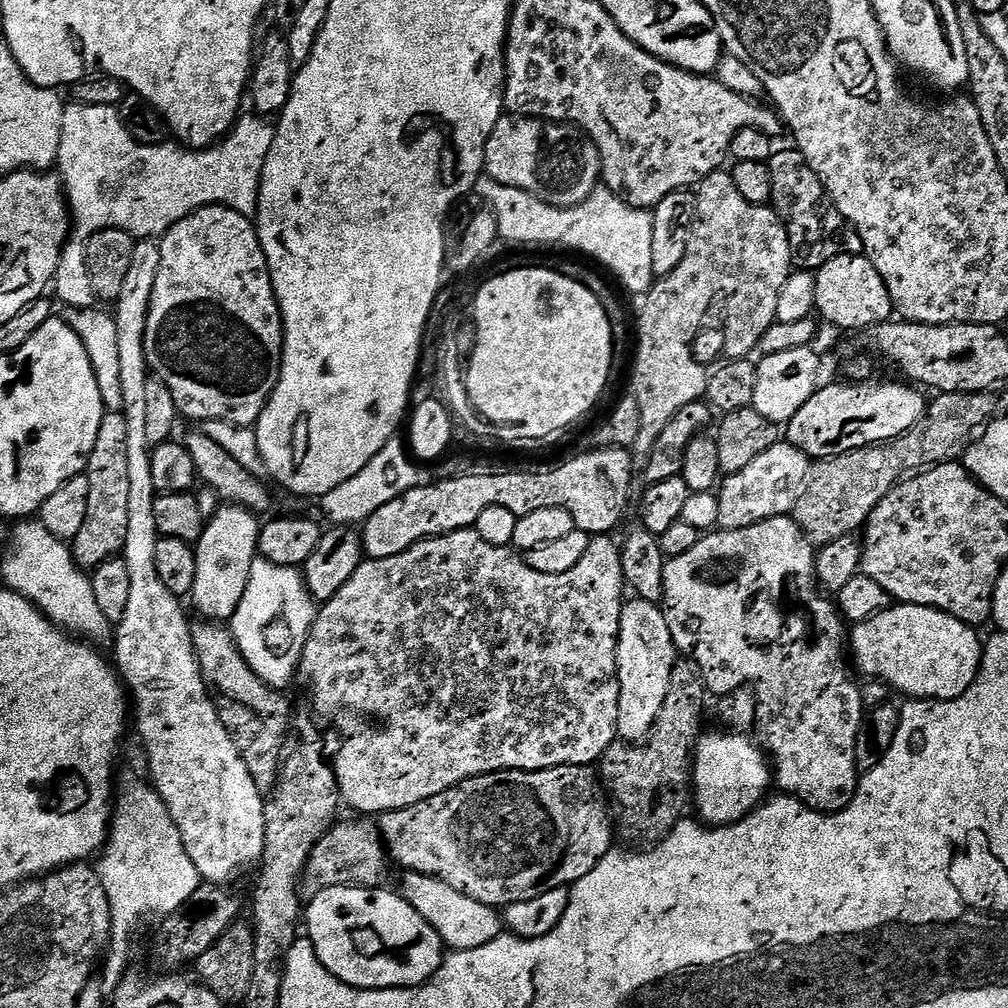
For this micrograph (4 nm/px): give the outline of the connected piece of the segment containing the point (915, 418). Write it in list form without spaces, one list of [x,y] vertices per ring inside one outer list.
[[[847,382],[848,384],[828,384],[817,387],[815,394],[806,402],[806,406],[802,406],[802,410],[798,410],[798,414],[794,414],[794,418],[789,420],[786,425],[787,443],[793,444],[798,450],[802,450],[813,461],[828,460],[831,456],[838,454],[846,454],[850,450],[858,450],[859,448],[869,448],[872,444],[884,444],[887,440],[893,440],[899,436],[905,436],[915,424],[924,417],[926,407],[925,393],[919,387],[909,386],[907,383],[900,384],[872,384],[873,382]]]

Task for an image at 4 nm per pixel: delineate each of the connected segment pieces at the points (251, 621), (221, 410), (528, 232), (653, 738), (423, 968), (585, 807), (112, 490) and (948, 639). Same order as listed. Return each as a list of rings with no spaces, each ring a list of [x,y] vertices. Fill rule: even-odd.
[[[259,558],[250,566],[250,582],[246,582],[246,594],[242,594],[242,602],[238,602],[238,610],[230,621],[230,631],[238,650],[246,658],[246,662],[272,688],[287,689],[287,684],[297,679],[302,650],[306,646],[306,638],[310,634],[312,624],[316,620],[318,605],[308,593],[300,568],[278,566],[269,560]]]
[[[211,204],[194,210],[194,214],[182,218],[182,222],[172,224],[170,230],[159,237],[158,243],[162,254],[162,266],[158,266],[154,294],[150,296],[150,310],[146,318],[146,334],[144,335],[144,349],[149,373],[163,382],[170,390],[170,394],[174,394],[176,410],[181,417],[189,416],[197,422],[221,420],[243,428],[253,427],[259,420],[264,407],[268,405],[268,399],[271,398],[272,391],[280,380],[280,367],[284,361],[284,323],[276,301],[276,291],[270,278],[266,254],[260,245],[255,223],[249,217],[238,214],[238,210],[221,204]]]
[[[487,174],[477,180],[474,192],[484,199],[481,201],[495,214],[501,241],[509,240],[512,244],[565,244],[605,264],[630,291],[647,294],[652,289],[652,213],[642,208],[632,208],[619,200],[609,188],[596,187],[582,203],[573,208],[555,208],[526,190],[502,186]]]
[[[677,662],[670,674],[670,690],[666,690],[666,702],[658,710],[652,732],[646,742],[617,742],[611,744],[598,761],[598,776],[607,795],[620,808],[618,820],[625,824],[636,836],[647,842],[659,842],[674,830],[680,820],[685,819],[684,807],[690,804],[690,777],[694,763],[694,749],[702,735],[700,727],[704,724],[704,696],[706,684],[701,680],[699,671],[691,663]]]
[[[384,886],[379,888],[327,888],[315,893],[309,899],[312,901],[309,904],[307,901],[306,904],[306,924],[308,920],[306,936],[307,939],[312,941],[322,966],[326,966],[330,970],[330,974],[334,974],[334,978],[338,978],[355,988],[412,988],[416,984],[422,984],[432,977],[446,955],[445,949],[442,947],[441,938],[434,930],[434,926],[430,926],[430,922],[426,922],[422,918],[422,914],[418,914],[418,910],[414,910],[414,906],[407,904],[399,891],[387,892],[386,889],[387,887]]]
[[[567,764],[566,766],[554,766],[553,768],[543,768],[542,770],[534,770],[533,772],[523,772],[518,770],[514,766],[502,771],[502,772],[487,772],[481,776],[472,776],[468,780],[462,781],[460,784],[455,784],[450,790],[442,790],[442,794],[434,794],[434,798],[426,798],[422,802],[414,802],[414,806],[406,806],[405,808],[400,808],[397,812],[382,812],[379,813],[378,820],[378,832],[382,837],[382,843],[391,859],[396,860],[401,864],[401,869],[411,870],[422,874],[423,876],[436,876],[442,882],[446,882],[446,886],[454,886],[454,890],[458,890],[458,894],[466,894],[466,898],[474,898],[474,902],[482,902],[483,904],[488,904],[491,908],[497,910],[503,910],[508,907],[508,905],[514,902],[526,902],[526,898],[538,898],[538,894],[542,894],[546,890],[554,890],[555,888],[568,888],[571,885],[576,884],[582,878],[586,878],[586,874],[590,874],[590,870],[594,870],[594,866],[598,866],[600,859],[605,856],[608,852],[613,851],[614,844],[612,844],[612,820],[614,824],[614,816],[608,813],[609,801],[606,799],[605,789],[602,787],[601,781],[598,779],[597,773],[593,771],[591,767],[585,766],[583,764]]]
[[[105,411],[102,426],[98,426],[98,442],[94,442],[94,450],[88,459],[86,475],[90,482],[90,498],[86,501],[86,520],[72,541],[72,556],[79,568],[91,570],[102,562],[119,557],[126,542],[126,525],[130,519],[130,473],[126,462],[126,418],[123,411]]]
[[[893,603],[874,618],[855,625],[850,632],[850,656],[873,680],[885,680],[897,693],[905,692],[905,697],[913,700],[953,700],[976,681],[982,655],[982,636],[975,627],[936,608],[927,608],[917,604]]]

